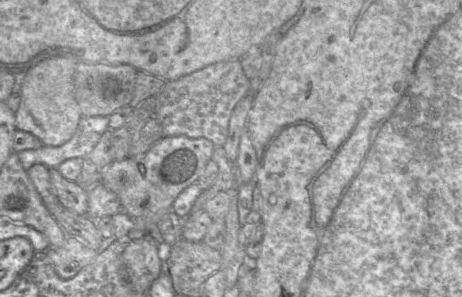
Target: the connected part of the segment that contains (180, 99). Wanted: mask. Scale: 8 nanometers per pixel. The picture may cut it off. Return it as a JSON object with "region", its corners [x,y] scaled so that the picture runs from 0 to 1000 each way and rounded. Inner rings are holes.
{"region":[[[519,202],[463,212],[383,269],[359,273],[353,300],[335,327],[333,397],[346,418],[355,461],[444,465],[465,495],[481,495],[494,461],[496,411],[506,367],[541,310],[543,273],[528,246]]]}

